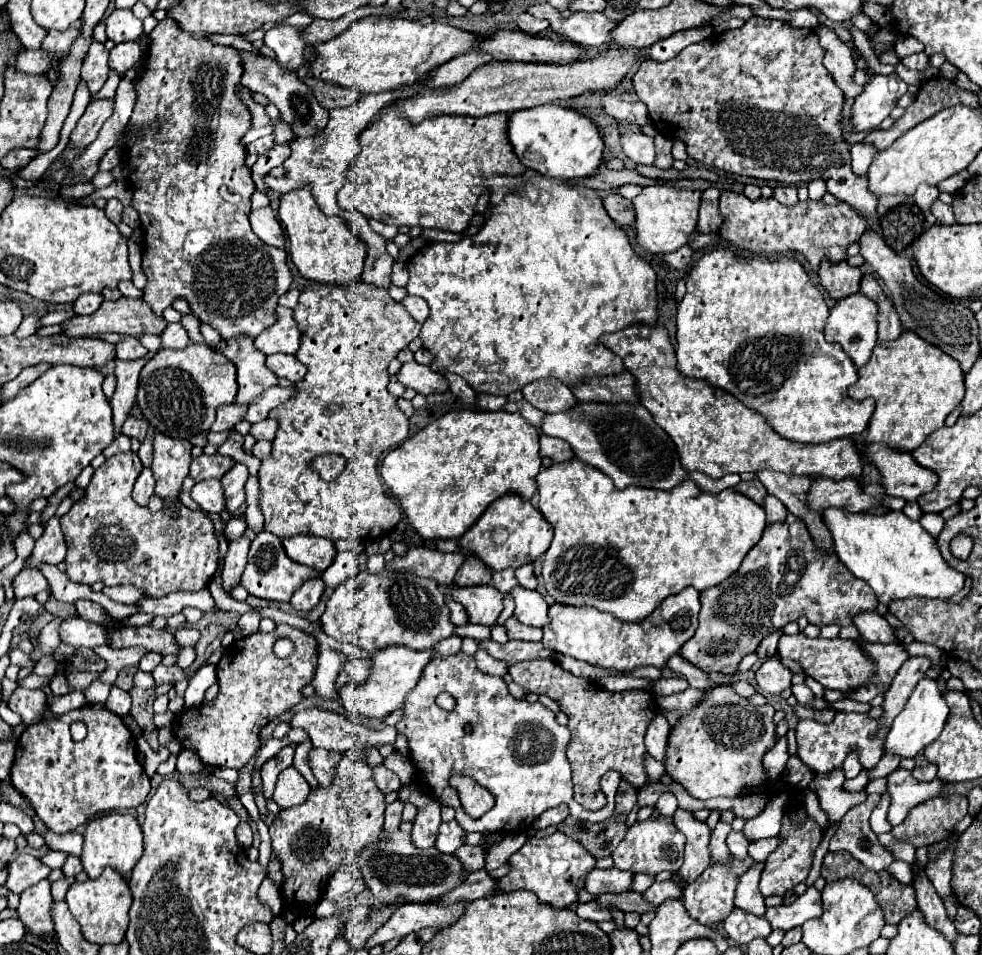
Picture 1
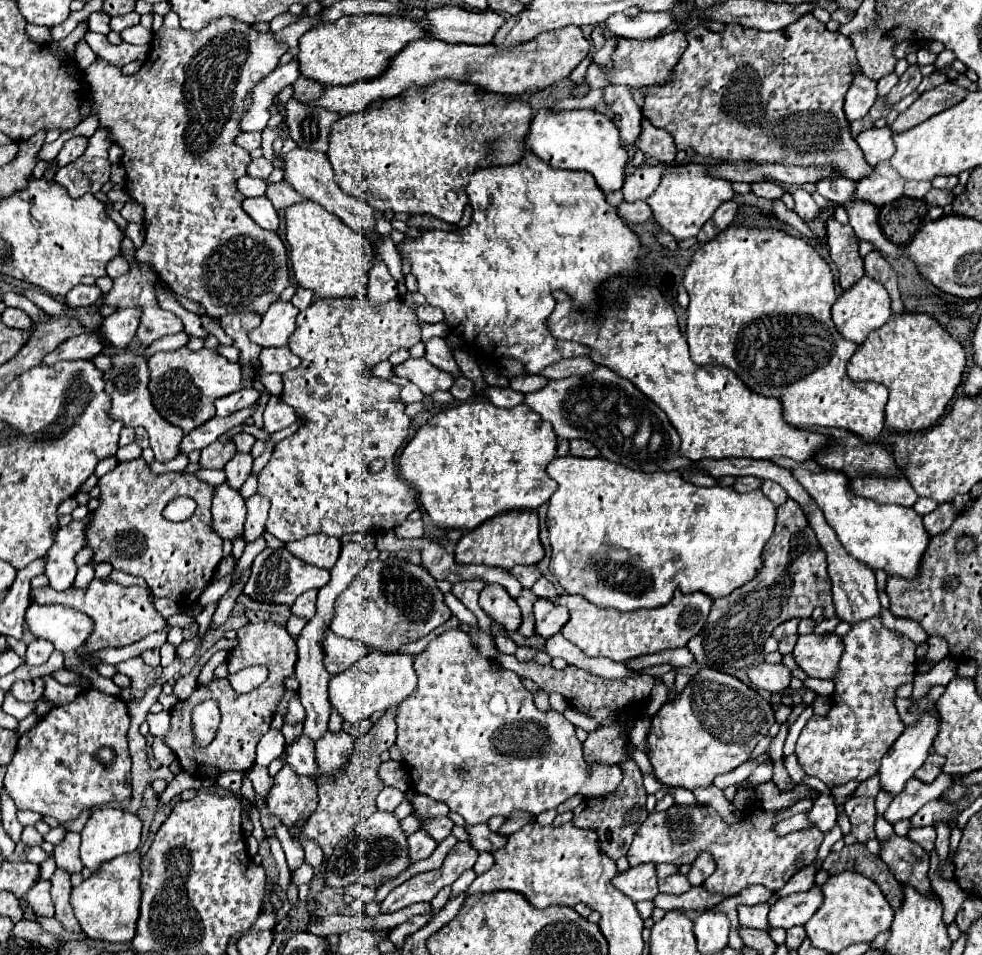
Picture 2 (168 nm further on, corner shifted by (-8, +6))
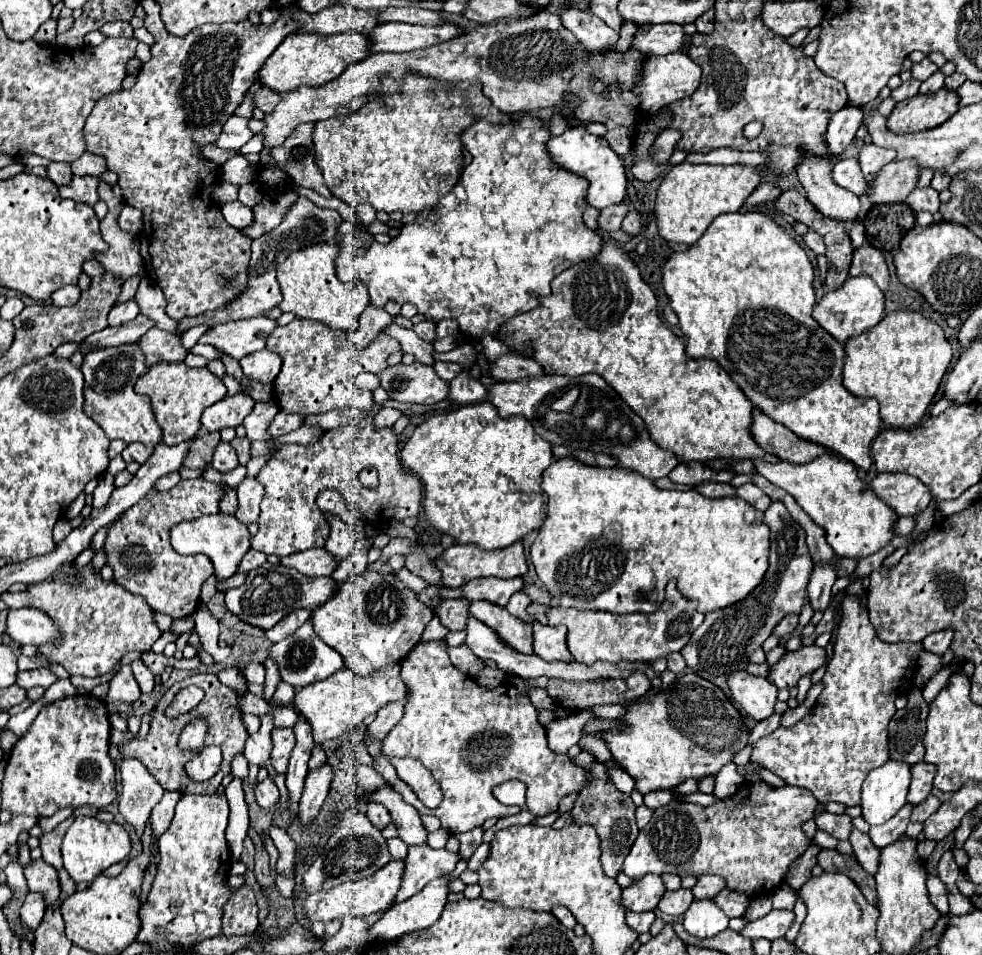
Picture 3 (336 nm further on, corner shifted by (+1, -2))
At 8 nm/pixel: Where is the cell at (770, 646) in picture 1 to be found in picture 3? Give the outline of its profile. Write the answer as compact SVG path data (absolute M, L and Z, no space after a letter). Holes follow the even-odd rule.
M790 614L790 616L786 616L786 618L782 618L782 622L774 628L774 636L790 636L792 632L794 632L794 628L796 628L796 624L798 624L798 616L796 614Z

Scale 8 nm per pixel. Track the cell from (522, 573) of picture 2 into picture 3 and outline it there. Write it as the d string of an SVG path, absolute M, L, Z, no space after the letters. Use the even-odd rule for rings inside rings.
M524 586L522 588L522 592L526 592L526 594L530 594L530 598L532 598L532 602L538 602L538 604L550 604L552 602L552 596L546 592L546 590L540 590L540 588L536 588L536 586Z

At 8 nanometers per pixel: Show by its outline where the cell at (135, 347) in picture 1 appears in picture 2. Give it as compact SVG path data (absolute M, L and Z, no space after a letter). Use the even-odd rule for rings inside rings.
M123 308L115 314L107 316L101 326L101 334L111 342L117 350L129 348L129 342L133 340L137 326L139 326L141 310L139 308Z

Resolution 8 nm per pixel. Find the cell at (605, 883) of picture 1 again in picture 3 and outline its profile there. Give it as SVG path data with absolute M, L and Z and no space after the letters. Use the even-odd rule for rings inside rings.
M646 874L622 890L622 906L632 912L654 910L666 892L660 876Z

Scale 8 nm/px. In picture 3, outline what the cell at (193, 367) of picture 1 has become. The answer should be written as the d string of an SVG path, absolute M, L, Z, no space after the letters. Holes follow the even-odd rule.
M158 362L158 364L150 366L136 380L134 390L150 396L156 422L164 434L162 442L168 446L194 438L202 428L200 416L202 416L204 408L212 406L214 402L222 400L228 394L222 380L216 374L212 374L208 368L188 368L184 362L162 362L162 364Z

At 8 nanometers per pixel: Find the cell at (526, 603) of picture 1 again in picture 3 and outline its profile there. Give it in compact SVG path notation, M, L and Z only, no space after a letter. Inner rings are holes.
M532 622L534 654L544 660L572 660L566 648L566 626L546 626Z

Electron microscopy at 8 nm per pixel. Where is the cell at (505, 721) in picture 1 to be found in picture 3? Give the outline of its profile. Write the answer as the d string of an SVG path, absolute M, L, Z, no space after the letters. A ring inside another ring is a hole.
M432 640L426 644L416 644L410 654L402 662L400 676L404 684L408 686L408 702L404 706L404 716L390 730L390 734L382 740L382 752L384 756L374 760L374 770L384 776L384 780L398 792L402 798L412 804L420 814L434 814L440 818L442 828L450 834L468 832L476 826L482 826L488 818L504 818L520 814L520 806L502 806L492 796L492 784L502 784L506 780L520 780L526 784L526 810L534 816L548 816L558 810L558 802L572 792L580 792L590 784L590 770L576 766L574 760L568 754L556 754L548 748L548 738L544 726L538 722L536 708L532 706L530 698L520 694L514 684L500 684L496 688L484 688L480 686L472 676L462 674L454 668L454 664L448 658L448 646L444 640ZM386 756L398 756L398 758L416 758L420 760L434 776L434 780L442 788L442 802L438 808L430 810L426 808L414 790L398 778L396 768L386 760Z

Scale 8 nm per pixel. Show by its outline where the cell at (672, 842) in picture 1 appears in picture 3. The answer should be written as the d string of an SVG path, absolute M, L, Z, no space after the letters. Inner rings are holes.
M766 782L744 784L734 796L712 806L672 800L656 808L648 826L640 830L624 860L624 874L634 880L648 872L672 872L678 876L716 874L726 878L728 888L734 892L746 896L766 894L784 882L792 862L812 844L800 826L812 818L816 804L818 800L806 788L772 788Z

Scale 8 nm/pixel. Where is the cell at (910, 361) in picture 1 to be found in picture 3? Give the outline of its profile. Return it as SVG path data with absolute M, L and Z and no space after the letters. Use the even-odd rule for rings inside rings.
M898 310L882 318L870 332L844 344L844 388L854 396L872 396L880 402L880 418L892 428L916 426L952 362L952 348L944 330L918 312Z

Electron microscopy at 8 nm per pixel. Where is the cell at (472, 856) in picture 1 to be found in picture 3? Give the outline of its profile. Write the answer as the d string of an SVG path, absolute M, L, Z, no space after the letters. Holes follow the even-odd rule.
M426 844L410 846L406 858L406 874L396 902L408 900L412 894L420 892L432 880L448 878L458 860L460 856L456 852L448 852L446 848L434 850Z

